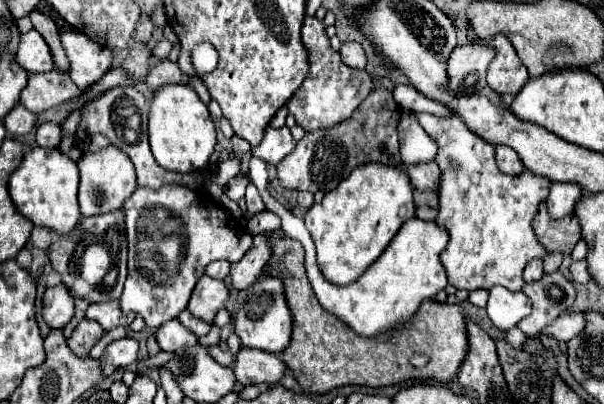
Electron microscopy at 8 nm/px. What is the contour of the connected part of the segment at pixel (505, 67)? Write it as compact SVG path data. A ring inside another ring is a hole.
M495 35L495 37L485 39L483 43L487 43L489 47L495 49L495 57L491 61L486 75L487 85L499 95L505 95L505 93L517 95L519 89L527 83L529 75L527 75L525 65L517 57L517 51L511 45L509 37Z

